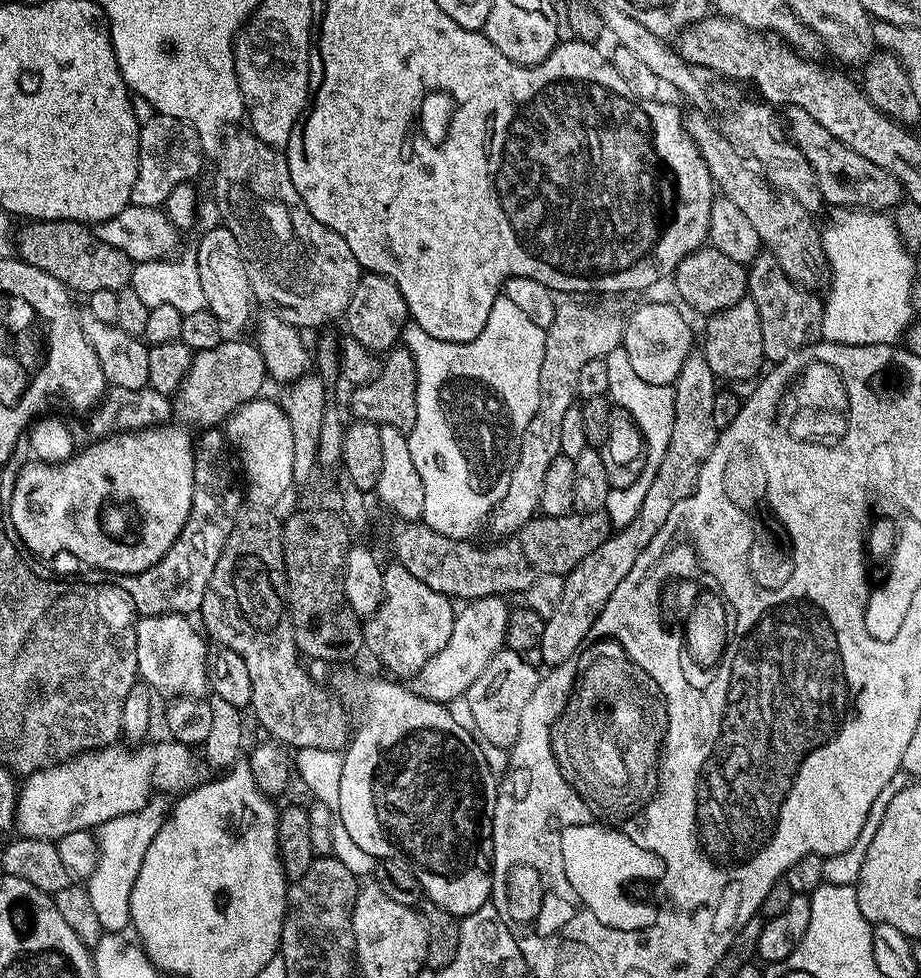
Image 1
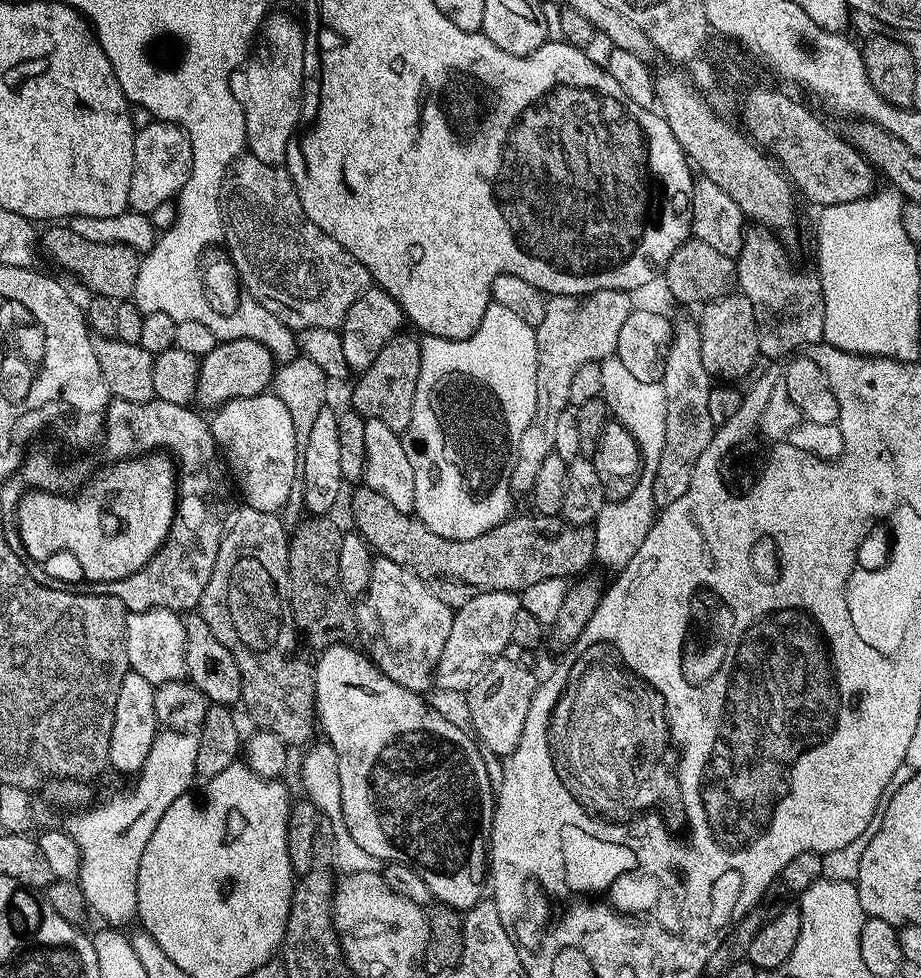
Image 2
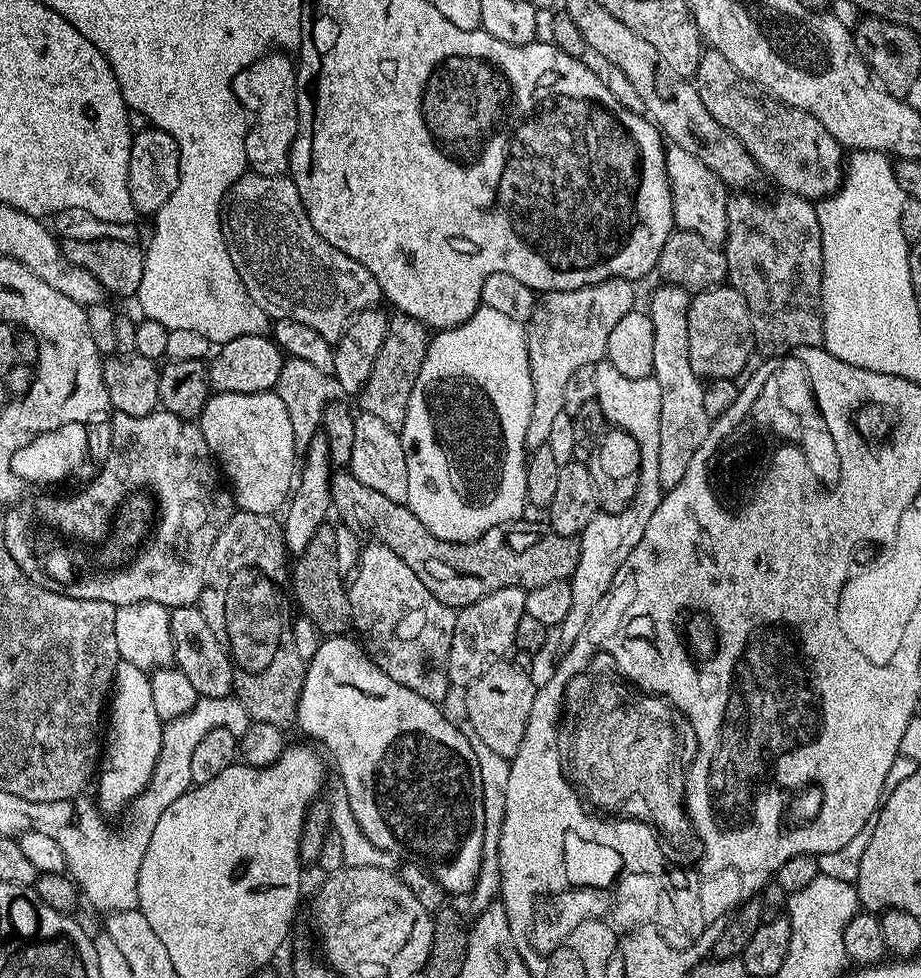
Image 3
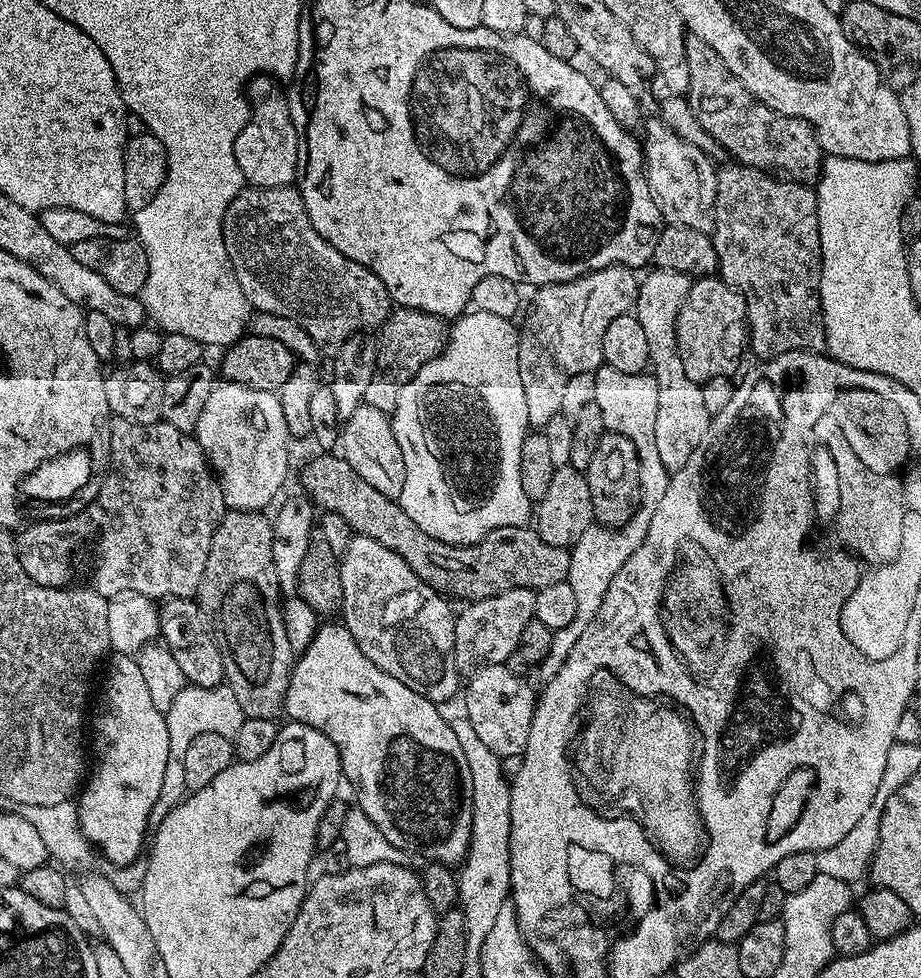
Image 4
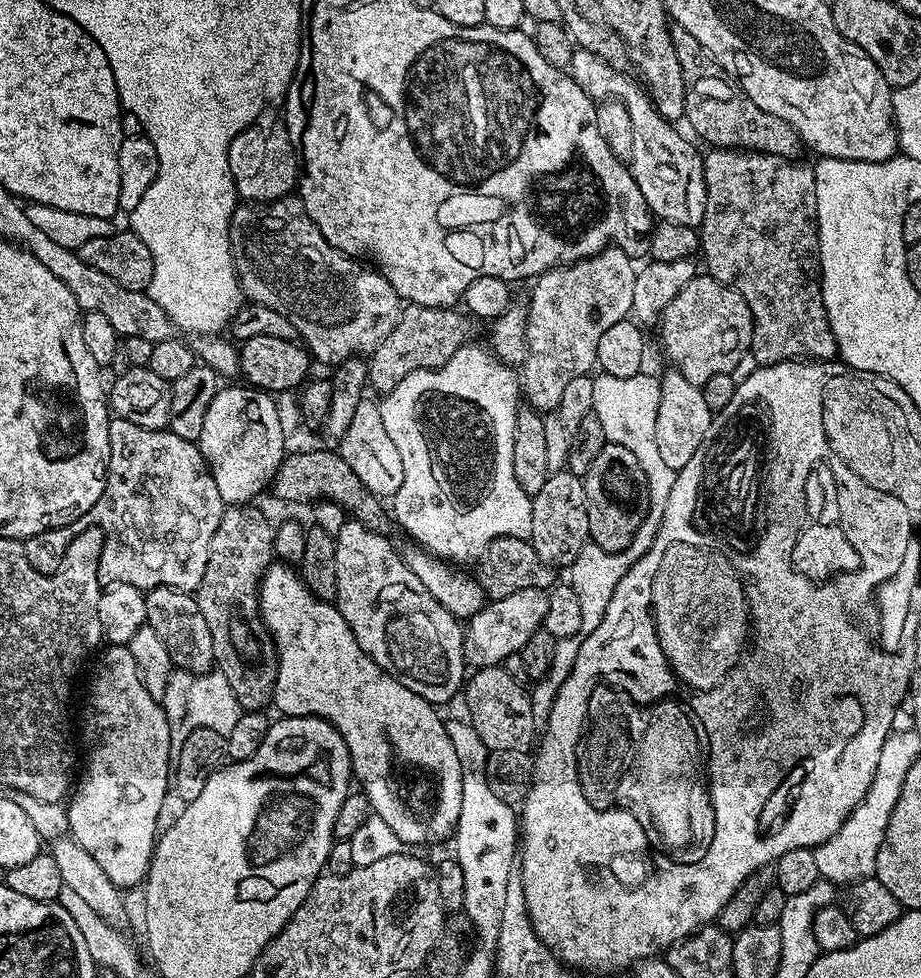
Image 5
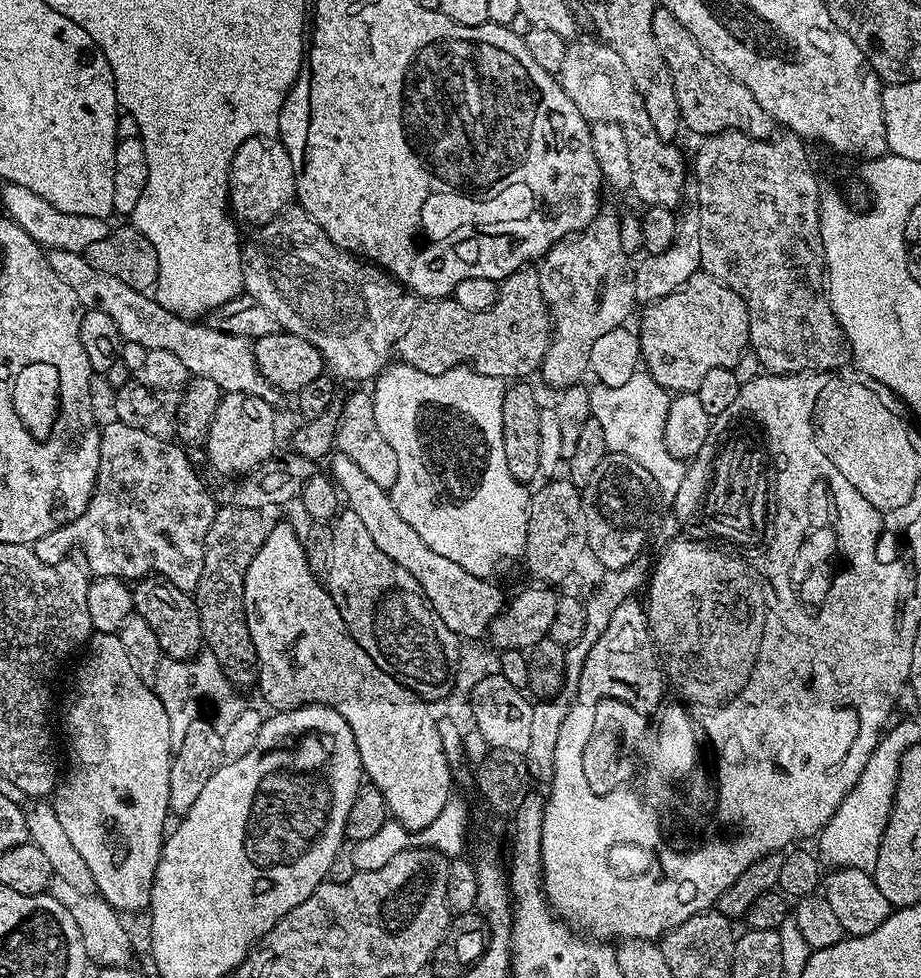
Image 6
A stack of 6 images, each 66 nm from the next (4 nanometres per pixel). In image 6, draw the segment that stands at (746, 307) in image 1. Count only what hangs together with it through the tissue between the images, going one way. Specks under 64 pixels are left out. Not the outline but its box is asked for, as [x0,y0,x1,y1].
[638,270,749,394]

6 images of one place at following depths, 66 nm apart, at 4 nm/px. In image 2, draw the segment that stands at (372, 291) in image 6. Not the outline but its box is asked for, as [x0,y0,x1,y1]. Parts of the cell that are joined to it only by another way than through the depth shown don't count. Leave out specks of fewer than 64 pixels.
[219,154,370,330]

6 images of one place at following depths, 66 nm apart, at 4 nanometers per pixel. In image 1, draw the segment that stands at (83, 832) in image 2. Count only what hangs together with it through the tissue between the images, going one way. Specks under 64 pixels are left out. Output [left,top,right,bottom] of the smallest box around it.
[86,795,170,934]

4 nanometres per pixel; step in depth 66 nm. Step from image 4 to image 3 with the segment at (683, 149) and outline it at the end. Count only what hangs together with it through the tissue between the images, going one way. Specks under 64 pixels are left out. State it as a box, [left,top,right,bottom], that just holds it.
[664,147,730,246]

